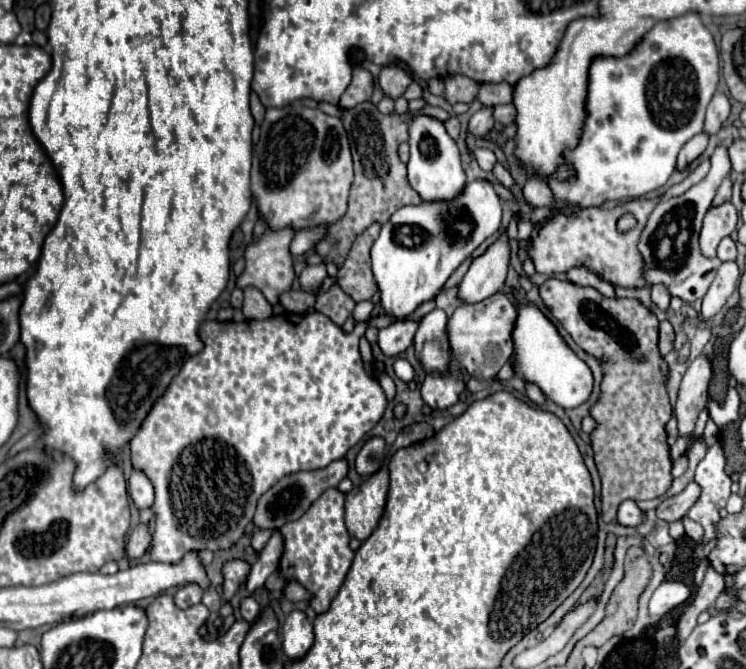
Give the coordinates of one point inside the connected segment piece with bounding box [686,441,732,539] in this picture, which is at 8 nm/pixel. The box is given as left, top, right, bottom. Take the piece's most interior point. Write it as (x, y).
(714, 484)

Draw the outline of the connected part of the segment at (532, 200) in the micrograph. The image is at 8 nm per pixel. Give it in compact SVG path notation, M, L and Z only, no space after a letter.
M528 177L524 183L524 197L532 207L552 207L552 191L538 177Z

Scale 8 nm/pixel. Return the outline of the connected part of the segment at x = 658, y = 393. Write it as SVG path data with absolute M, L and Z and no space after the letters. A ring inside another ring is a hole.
M556 277L540 285L540 297L572 339L588 355L600 361L604 371L598 403L590 407L590 417L596 421L596 429L590 433L590 445L602 479L602 519L612 523L616 519L616 509L624 499L656 499L672 485L672 459L664 431L672 417L672 407L666 393L668 365L658 351L658 319L638 299L608 299L596 289L572 285L570 281L560 281Z

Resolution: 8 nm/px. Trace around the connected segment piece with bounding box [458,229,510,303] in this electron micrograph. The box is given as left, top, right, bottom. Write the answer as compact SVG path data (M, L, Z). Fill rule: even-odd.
M502 229L500 237L472 261L466 275L458 283L458 299L464 303L480 303L502 291L510 265L508 233Z

